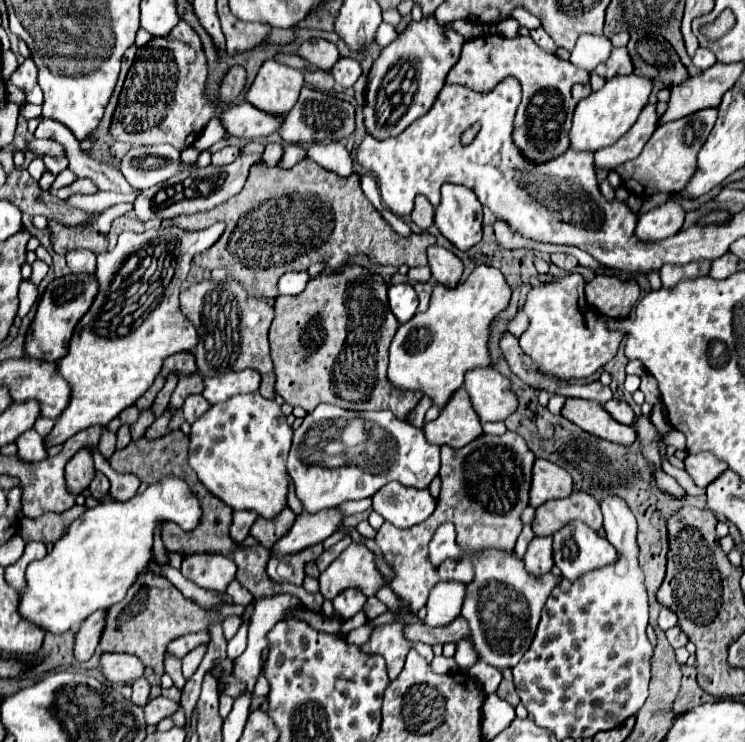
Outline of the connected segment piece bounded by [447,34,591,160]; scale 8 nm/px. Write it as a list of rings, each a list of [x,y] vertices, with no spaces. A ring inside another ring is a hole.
[[[483,34],[471,38],[463,44],[459,62],[451,68],[447,82],[463,84],[473,90],[489,92],[495,82],[503,76],[515,76],[523,86],[523,100],[515,116],[515,142],[521,146],[523,154],[533,160],[549,160],[563,154],[569,148],[569,130],[577,98],[585,98],[589,88],[589,74],[579,70],[569,60],[561,60],[555,54],[539,48],[531,36],[505,38],[501,34]],[[575,86],[579,86],[579,96],[575,98]]]

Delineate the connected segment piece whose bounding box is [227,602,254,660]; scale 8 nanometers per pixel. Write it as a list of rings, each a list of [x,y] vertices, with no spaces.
[[[251,602],[249,606],[245,608],[245,612],[243,614],[243,622],[239,627],[235,636],[227,642],[227,657],[239,657],[245,650],[247,646],[247,635],[248,635],[248,619],[251,614],[251,610],[253,610],[254,604]]]

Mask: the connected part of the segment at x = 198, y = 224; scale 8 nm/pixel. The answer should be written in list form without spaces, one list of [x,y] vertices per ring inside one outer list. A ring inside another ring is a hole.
[[[305,158],[289,170],[279,166],[255,166],[251,168],[245,188],[237,196],[229,198],[229,202],[209,212],[165,220],[163,226],[175,222],[181,228],[197,230],[219,220],[227,222],[225,234],[213,250],[197,254],[195,264],[209,272],[215,268],[227,270],[227,274],[241,282],[245,290],[261,298],[277,296],[277,280],[285,272],[301,272],[311,264],[323,264],[325,270],[335,272],[355,254],[363,254],[371,258],[373,264],[383,266],[427,266],[425,250],[429,244],[437,242],[429,232],[411,232],[407,238],[397,232],[385,232],[393,228],[363,194],[357,174],[341,178],[311,158]],[[381,232],[385,232],[385,238],[377,240]]]

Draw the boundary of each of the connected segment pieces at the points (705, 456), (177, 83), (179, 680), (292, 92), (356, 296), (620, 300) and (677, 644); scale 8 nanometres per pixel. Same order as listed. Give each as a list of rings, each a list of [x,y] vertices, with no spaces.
[[[699,452],[699,454],[687,454],[683,460],[687,474],[693,478],[693,482],[703,482],[703,488],[717,478],[723,470],[727,470],[725,462],[717,460],[711,452]]]
[[[181,20],[169,36],[153,38],[147,44],[147,58],[137,56],[125,78],[119,102],[109,126],[109,134],[117,142],[131,146],[171,144],[177,150],[193,146],[207,122],[217,114],[219,106],[205,94],[209,64],[199,34]]]
[[[169,656],[169,658],[165,660],[165,672],[173,678],[173,682],[175,682],[175,686],[177,686],[179,690],[185,686],[185,678],[183,678],[183,674],[181,674],[181,660],[179,660],[179,658]]]
[[[267,60],[253,80],[247,92],[247,100],[259,110],[287,114],[299,98],[303,78],[305,74],[301,70],[279,64],[277,60]]]
[[[353,266],[353,268],[347,268],[343,272],[335,272],[335,274],[321,274],[317,278],[311,278],[307,282],[307,288],[299,294],[299,296],[277,296],[275,300],[275,318],[273,318],[273,324],[271,324],[271,330],[269,330],[269,344],[271,344],[271,358],[273,358],[273,368],[275,368],[275,392],[283,396],[283,400],[291,406],[301,406],[305,408],[307,412],[311,412],[317,404],[321,402],[327,402],[327,404],[335,404],[335,406],[341,406],[345,410],[391,410],[393,414],[397,414],[397,418],[405,420],[405,416],[409,414],[409,410],[419,402],[419,398],[423,396],[421,392],[403,392],[403,390],[397,390],[389,384],[387,380],[387,350],[389,350],[389,344],[395,336],[399,328],[399,320],[395,318],[395,314],[391,312],[389,308],[389,302],[387,302],[387,284],[383,282],[381,276],[369,272],[367,268],[361,268],[361,266]]]
[[[597,276],[585,286],[587,303],[603,314],[617,318],[629,314],[639,300],[637,280],[619,280],[615,276]]]
[[[679,626],[669,628],[665,634],[667,634],[667,640],[669,640],[669,644],[671,644],[673,648],[681,648],[681,646],[685,646],[685,644],[689,642],[687,634],[685,634],[685,632],[683,632]]]

